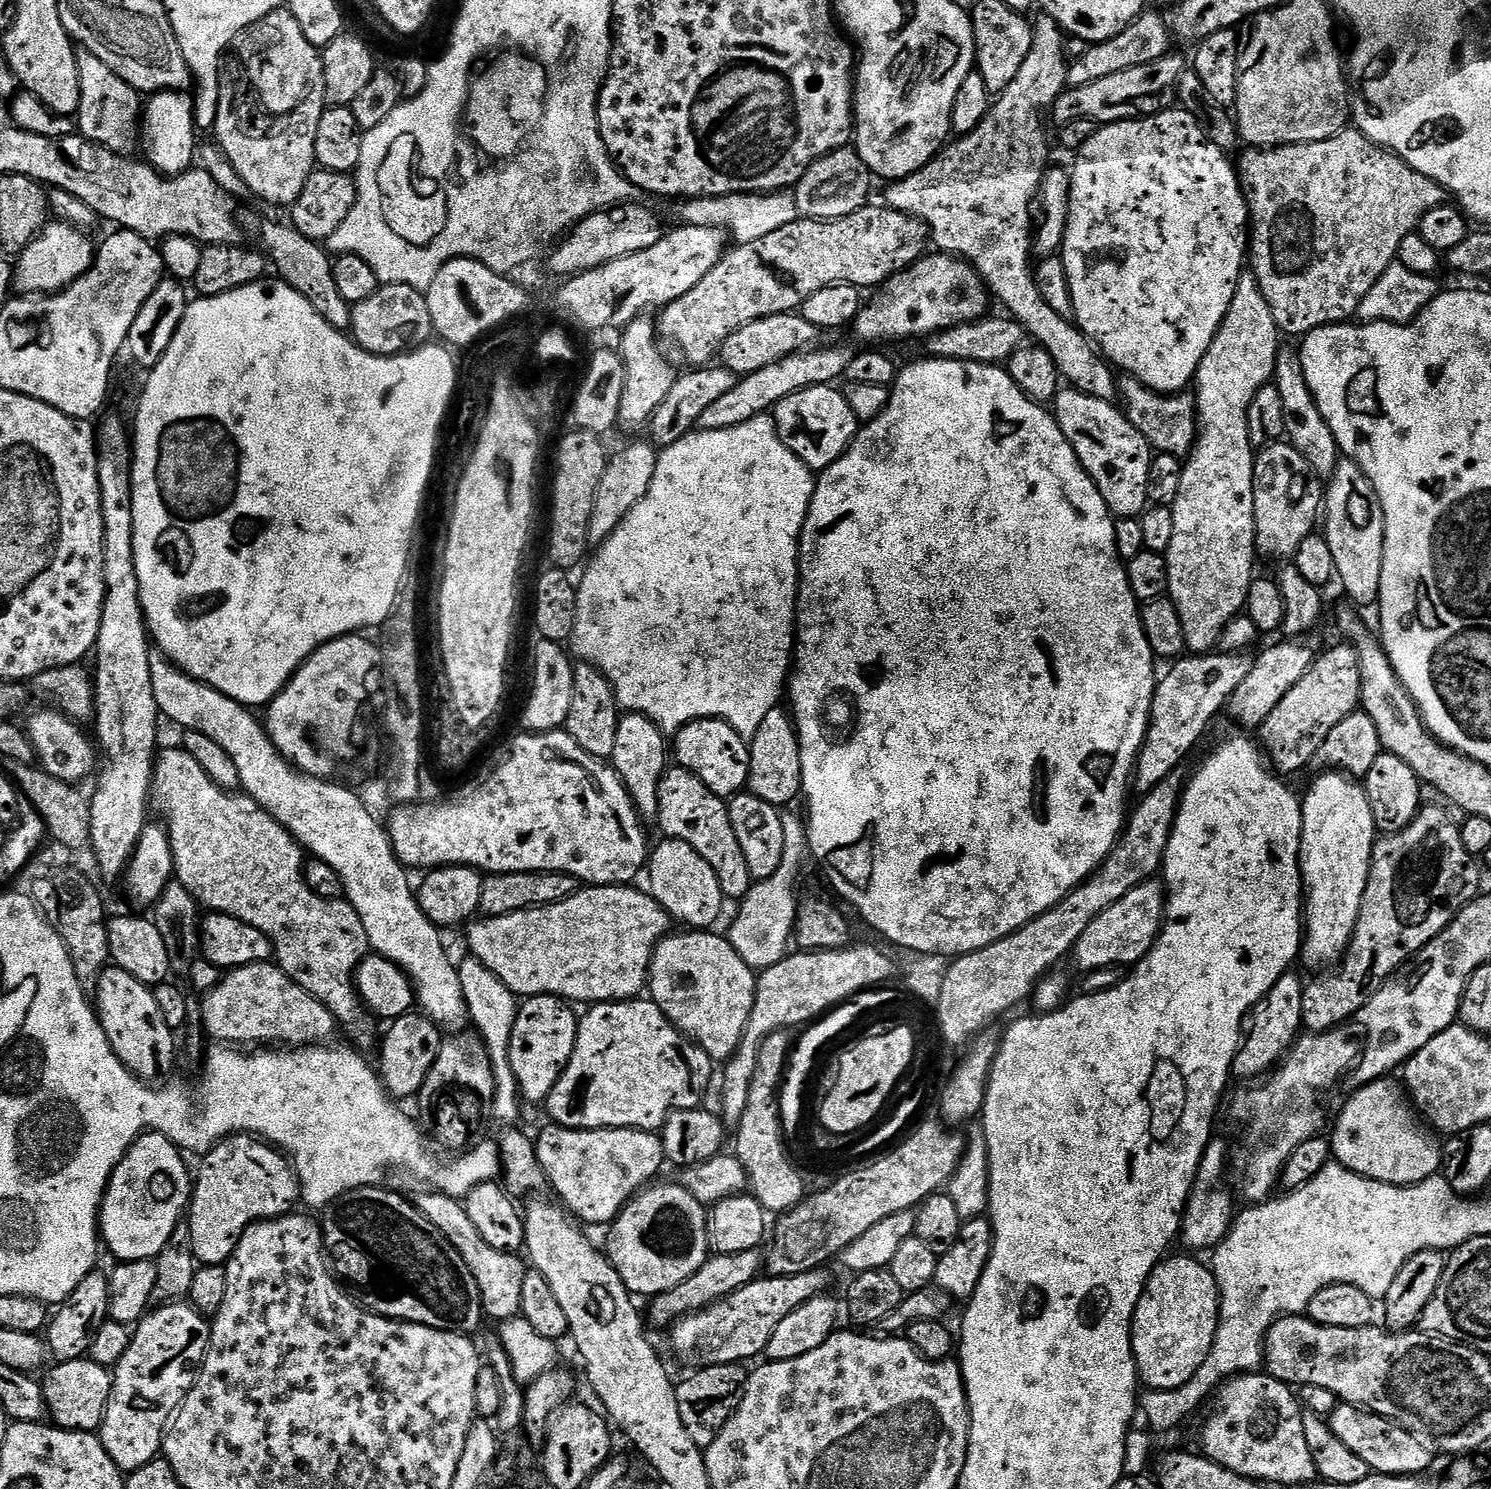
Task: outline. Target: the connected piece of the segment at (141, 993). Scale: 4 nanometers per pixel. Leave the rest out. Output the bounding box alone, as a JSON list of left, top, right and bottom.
[94,966,178,1082]

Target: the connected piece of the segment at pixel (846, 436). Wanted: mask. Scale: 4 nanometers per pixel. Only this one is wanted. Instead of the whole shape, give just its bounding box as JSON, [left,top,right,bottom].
[774,384,862,474]

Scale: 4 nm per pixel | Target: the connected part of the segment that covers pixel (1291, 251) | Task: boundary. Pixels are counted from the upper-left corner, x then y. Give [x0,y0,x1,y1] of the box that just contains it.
[1238,126,1446,338]

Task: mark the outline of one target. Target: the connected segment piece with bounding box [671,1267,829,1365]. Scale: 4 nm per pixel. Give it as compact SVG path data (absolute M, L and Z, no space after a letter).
M819 1267L793 1276L765 1275L754 1279L708 1308L680 1317L671 1329L672 1344L684 1356L691 1352L701 1356L705 1365L740 1364L752 1360L765 1351L770 1334L774 1334L774 1326L778 1326L786 1314L829 1291L828 1276L824 1271Z

